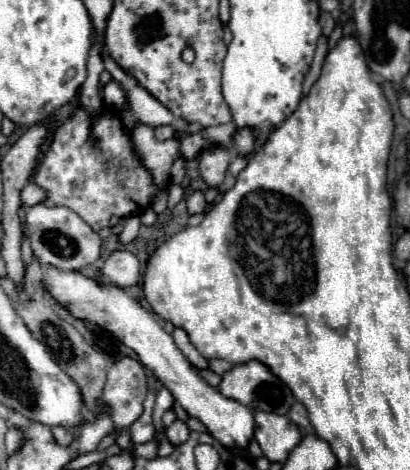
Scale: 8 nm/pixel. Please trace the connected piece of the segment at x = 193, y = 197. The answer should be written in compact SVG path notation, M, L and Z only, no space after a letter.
M192 192L190 196L186 196L186 208L188 208L188 214L202 214L204 212L204 206L206 206L206 200L204 200L204 192Z

